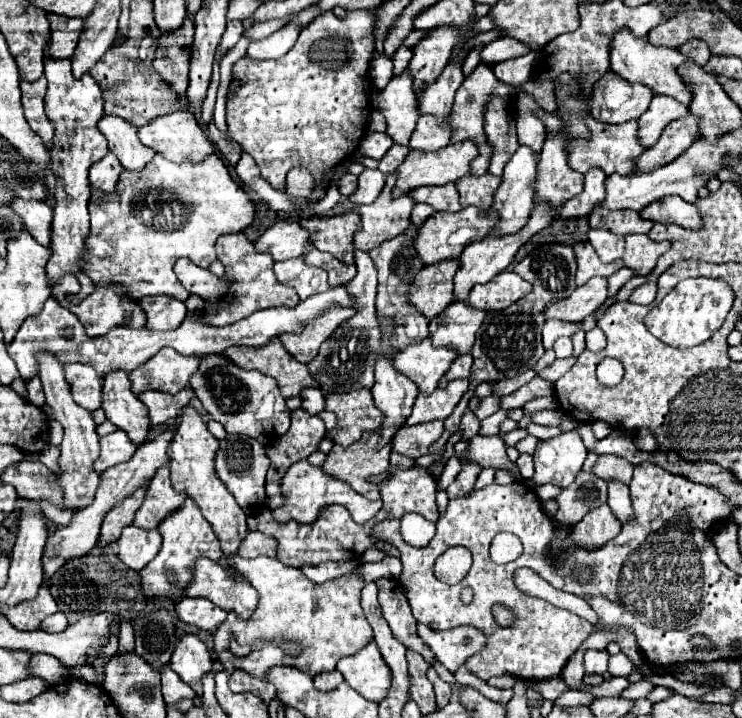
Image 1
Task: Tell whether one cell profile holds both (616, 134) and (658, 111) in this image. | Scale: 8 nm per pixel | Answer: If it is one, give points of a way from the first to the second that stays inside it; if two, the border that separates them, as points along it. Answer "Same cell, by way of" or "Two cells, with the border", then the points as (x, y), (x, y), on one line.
Two cells, with the border (637, 120), (637, 136), (640, 140), (640, 143), (645, 147), (645, 149)

